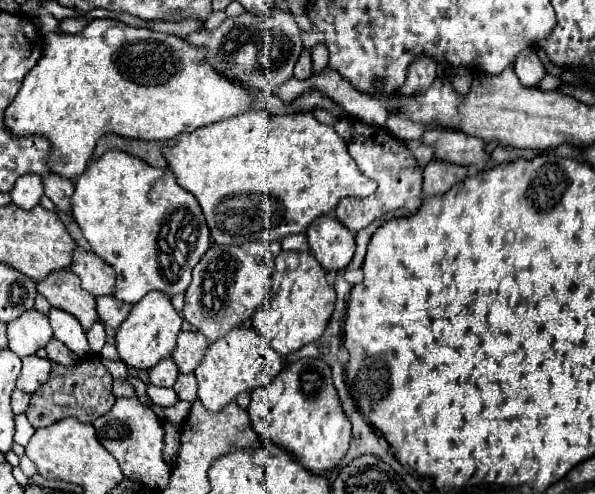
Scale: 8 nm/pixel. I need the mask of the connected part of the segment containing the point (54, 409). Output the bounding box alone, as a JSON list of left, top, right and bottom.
[26,354,116,428]

